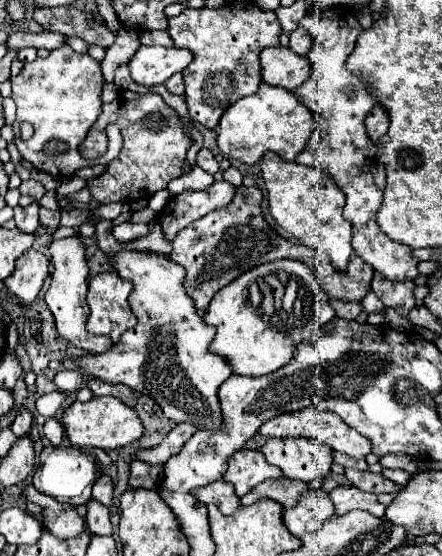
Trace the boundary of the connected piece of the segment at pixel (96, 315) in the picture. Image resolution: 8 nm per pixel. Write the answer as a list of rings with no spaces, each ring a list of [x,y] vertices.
[[[109,271],[109,273],[99,273],[89,281],[89,291],[87,291],[87,305],[91,309],[89,319],[87,319],[87,329],[95,335],[109,335],[113,343],[119,341],[119,337],[135,327],[135,315],[127,303],[127,297],[131,293],[131,281],[119,277],[117,271]]]

